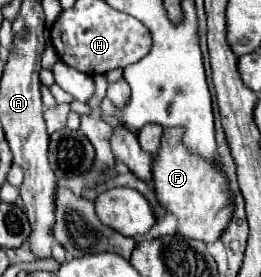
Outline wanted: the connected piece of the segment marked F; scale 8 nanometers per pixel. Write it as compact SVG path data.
M163 129L161 137L161 149L153 157L151 165L153 183L155 183L155 195L159 205L173 213L177 217L177 233L189 239L199 239L205 243L217 241L225 229L225 221L229 221L229 189L225 189L225 173L221 173L221 165L209 165L207 161L201 161L201 157L189 157L185 153L185 145L181 145L181 129Z

